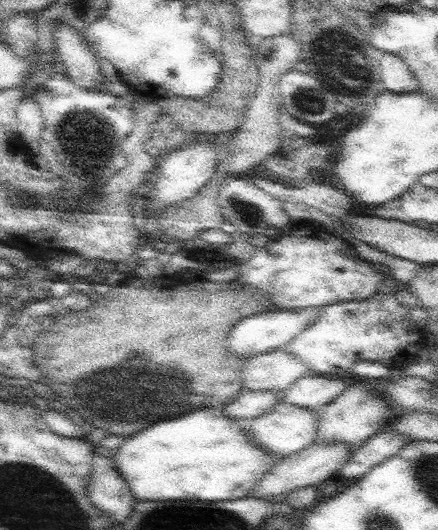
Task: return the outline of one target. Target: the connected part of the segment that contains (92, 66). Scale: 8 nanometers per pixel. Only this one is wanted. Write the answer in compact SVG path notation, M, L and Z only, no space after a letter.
M59 22L55 31L57 60L66 66L65 74L77 85L85 89L99 90L97 85L103 80L101 68L90 48L69 24Z

